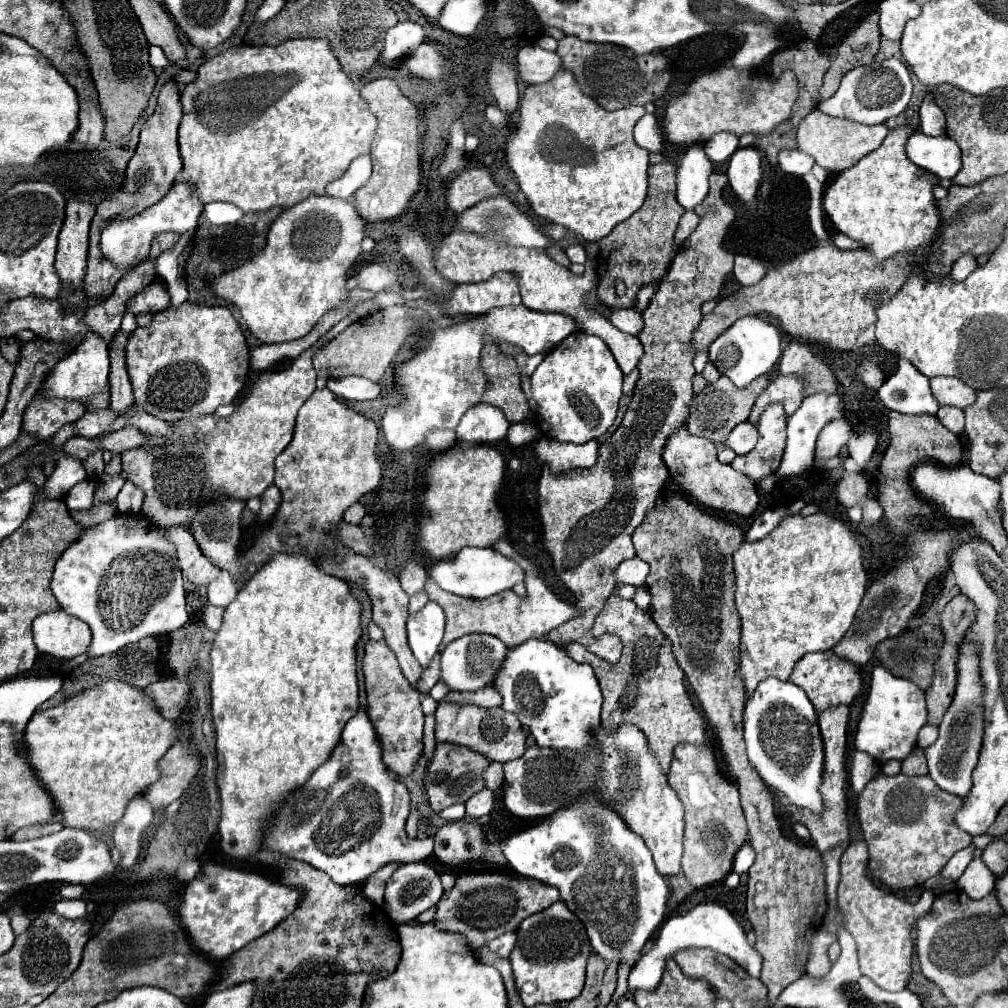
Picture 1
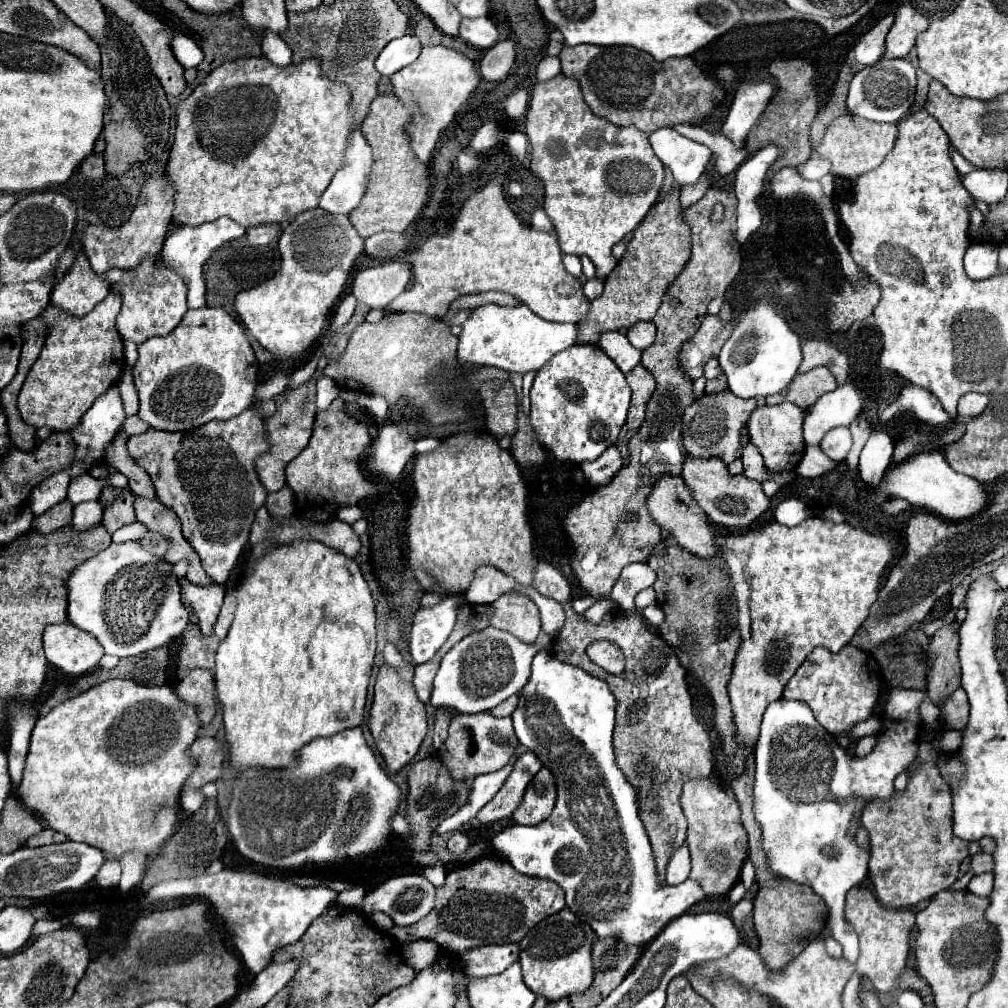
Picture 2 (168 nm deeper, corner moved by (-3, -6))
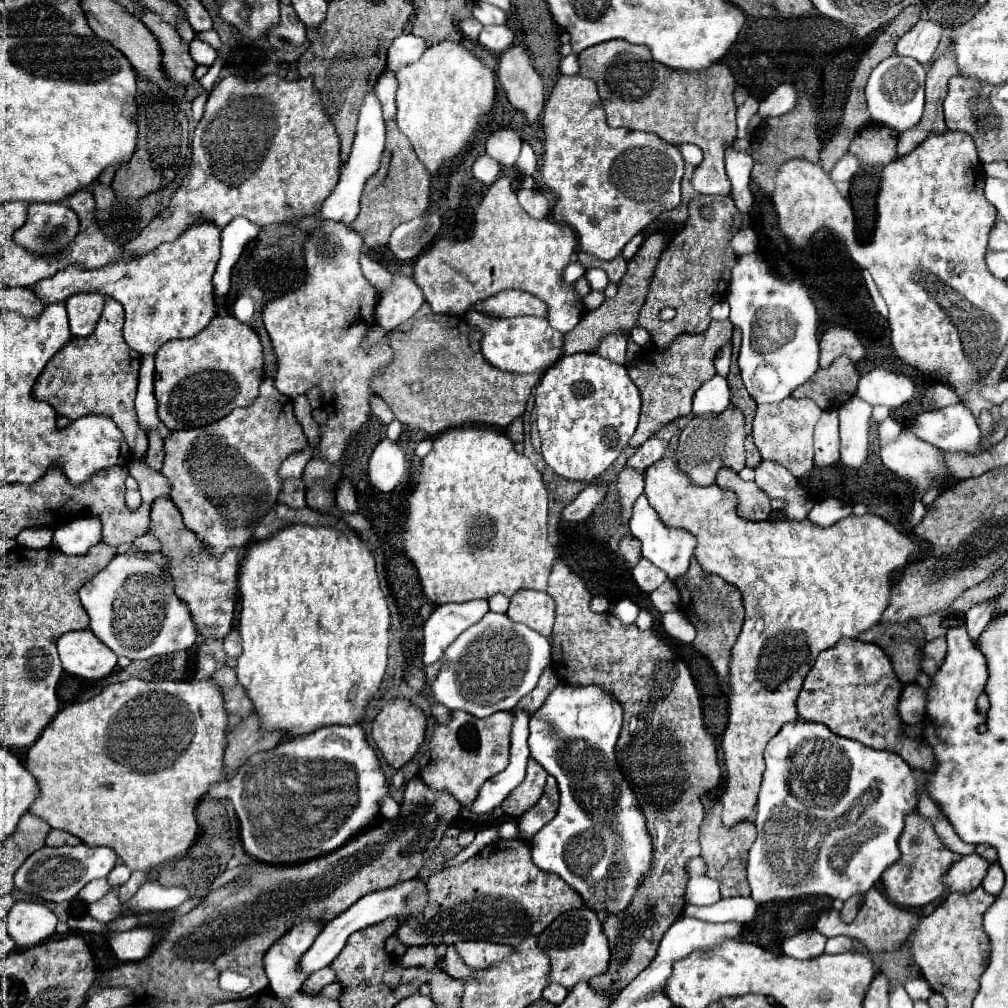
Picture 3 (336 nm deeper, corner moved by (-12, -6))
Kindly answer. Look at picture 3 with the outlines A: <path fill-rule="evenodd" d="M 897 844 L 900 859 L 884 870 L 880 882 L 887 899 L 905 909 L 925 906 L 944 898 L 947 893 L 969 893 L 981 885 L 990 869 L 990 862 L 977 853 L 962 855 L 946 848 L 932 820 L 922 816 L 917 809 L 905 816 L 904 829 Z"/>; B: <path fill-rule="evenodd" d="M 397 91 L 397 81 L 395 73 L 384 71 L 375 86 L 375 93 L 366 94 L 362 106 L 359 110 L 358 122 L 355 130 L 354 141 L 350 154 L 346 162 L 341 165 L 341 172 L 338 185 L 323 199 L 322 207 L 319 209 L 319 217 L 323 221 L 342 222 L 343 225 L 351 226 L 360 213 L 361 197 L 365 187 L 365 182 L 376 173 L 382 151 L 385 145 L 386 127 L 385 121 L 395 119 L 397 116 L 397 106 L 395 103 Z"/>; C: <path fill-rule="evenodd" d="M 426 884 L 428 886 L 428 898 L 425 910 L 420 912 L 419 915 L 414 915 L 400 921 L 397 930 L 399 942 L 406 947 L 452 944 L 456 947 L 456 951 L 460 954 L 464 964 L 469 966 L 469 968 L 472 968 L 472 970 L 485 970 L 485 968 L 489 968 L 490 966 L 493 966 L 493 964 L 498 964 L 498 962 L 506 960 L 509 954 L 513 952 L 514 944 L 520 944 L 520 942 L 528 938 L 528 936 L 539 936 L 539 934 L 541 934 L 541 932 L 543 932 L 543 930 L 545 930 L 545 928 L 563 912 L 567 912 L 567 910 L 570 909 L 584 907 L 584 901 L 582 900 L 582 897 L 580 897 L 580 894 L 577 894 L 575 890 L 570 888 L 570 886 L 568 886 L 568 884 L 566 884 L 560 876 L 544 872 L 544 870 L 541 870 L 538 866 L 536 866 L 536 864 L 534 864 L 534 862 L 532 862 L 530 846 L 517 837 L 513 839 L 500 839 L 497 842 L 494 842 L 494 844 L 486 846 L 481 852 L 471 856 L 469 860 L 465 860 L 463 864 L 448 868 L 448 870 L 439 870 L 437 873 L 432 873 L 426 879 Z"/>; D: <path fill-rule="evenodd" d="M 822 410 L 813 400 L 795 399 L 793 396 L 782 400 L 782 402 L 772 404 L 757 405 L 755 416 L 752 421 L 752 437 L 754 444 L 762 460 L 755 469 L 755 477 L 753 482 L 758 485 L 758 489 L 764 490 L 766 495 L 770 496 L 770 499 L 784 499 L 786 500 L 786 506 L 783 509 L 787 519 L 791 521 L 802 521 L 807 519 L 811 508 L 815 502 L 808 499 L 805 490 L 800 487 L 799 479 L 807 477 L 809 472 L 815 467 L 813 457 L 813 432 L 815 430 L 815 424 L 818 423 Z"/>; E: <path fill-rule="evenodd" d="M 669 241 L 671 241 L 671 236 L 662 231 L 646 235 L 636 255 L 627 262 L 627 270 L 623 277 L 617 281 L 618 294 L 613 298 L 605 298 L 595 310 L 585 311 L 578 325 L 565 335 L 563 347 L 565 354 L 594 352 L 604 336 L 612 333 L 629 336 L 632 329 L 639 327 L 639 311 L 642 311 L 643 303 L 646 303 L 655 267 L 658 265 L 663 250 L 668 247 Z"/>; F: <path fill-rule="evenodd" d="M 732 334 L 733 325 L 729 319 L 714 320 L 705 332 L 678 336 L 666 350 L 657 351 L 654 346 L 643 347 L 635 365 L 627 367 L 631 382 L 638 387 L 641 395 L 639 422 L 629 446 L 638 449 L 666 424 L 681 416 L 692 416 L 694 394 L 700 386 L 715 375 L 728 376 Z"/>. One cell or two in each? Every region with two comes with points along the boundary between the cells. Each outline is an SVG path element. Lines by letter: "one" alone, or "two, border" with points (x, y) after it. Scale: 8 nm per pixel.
A: two, border (963, 855), (946, 871), (942, 879), (946, 885), (947, 892)
B: two, border (375, 93), (374, 95), (381, 104), (382, 117), (385, 120)
C: two, border (453, 944), (458, 941), (485, 940), (511, 943), (513, 945)
D: two, border (763, 459), (776, 461), (798, 479)
E: one
F: two, border (730, 343), (727, 342), (714, 356), (713, 366), (716, 374)

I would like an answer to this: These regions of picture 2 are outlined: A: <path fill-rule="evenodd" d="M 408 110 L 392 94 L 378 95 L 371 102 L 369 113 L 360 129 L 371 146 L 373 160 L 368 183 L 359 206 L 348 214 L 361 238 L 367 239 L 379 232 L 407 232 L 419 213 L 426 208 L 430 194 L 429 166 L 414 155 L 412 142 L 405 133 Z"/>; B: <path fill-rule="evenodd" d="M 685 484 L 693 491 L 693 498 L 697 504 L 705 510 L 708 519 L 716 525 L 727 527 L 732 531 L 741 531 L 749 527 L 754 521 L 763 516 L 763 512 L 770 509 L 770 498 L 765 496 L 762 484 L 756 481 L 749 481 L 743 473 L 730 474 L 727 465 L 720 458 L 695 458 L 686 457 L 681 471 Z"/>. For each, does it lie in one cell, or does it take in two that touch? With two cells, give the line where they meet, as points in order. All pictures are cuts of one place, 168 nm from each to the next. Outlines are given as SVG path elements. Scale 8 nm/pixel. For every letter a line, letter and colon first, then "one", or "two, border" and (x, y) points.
A: one
B: one

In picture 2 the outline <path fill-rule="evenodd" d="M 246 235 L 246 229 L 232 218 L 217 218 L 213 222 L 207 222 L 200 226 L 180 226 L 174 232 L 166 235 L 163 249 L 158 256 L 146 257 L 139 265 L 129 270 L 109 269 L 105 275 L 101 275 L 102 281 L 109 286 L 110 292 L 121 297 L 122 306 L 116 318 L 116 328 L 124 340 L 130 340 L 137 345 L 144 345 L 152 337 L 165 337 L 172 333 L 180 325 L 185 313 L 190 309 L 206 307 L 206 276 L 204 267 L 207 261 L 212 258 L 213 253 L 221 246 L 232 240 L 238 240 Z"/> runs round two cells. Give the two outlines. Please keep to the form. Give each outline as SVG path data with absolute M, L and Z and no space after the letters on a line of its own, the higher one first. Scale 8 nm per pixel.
M217 218L213 222L207 222L200 226L180 226L174 232L166 235L162 255L166 266L173 269L177 273L181 273L188 288L187 303L189 309L200 309L206 307L206 276L204 275L204 267L207 261L212 258L213 253L221 246L228 244L232 240L238 240L246 235L246 229L232 218Z
M162 255L146 257L139 265L135 265L134 268L129 270L109 269L100 278L109 286L110 292L121 297L122 306L116 318L116 328L123 337L123 341L130 340L137 345L144 345L145 341L149 341L149 338L165 337L172 333L177 325L180 325L185 313L190 310L187 303L188 288L183 276L166 266Z

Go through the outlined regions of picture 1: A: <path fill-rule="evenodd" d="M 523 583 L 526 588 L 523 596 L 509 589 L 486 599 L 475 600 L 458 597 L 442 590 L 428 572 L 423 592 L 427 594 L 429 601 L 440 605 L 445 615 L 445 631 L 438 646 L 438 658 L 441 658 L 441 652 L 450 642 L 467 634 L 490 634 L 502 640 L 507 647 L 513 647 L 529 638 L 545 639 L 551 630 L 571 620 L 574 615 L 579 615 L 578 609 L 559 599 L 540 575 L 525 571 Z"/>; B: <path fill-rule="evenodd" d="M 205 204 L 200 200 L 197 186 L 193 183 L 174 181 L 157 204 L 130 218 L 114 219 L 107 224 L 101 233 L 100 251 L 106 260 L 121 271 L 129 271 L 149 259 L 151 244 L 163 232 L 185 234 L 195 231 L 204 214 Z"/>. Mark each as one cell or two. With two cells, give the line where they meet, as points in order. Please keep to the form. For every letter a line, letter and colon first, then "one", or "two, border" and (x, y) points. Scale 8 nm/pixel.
A: one
B: one

